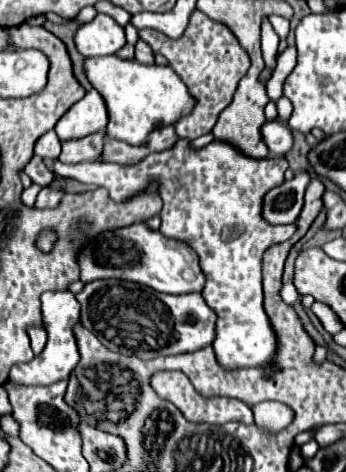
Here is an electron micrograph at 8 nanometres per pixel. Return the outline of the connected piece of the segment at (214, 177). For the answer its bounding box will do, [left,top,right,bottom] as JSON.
[54,140,294,368]

